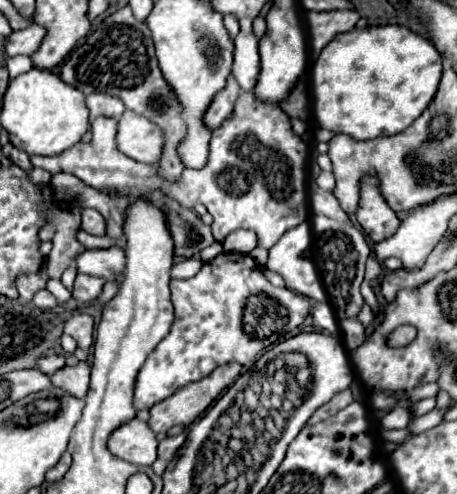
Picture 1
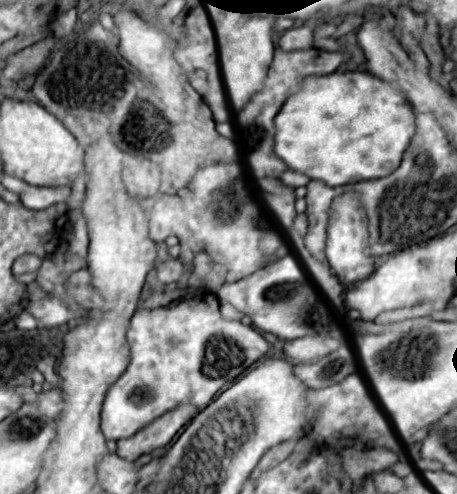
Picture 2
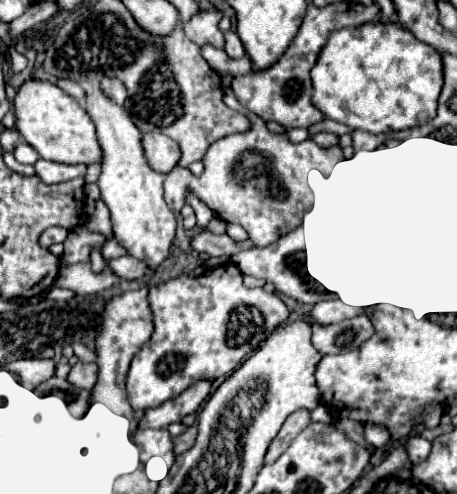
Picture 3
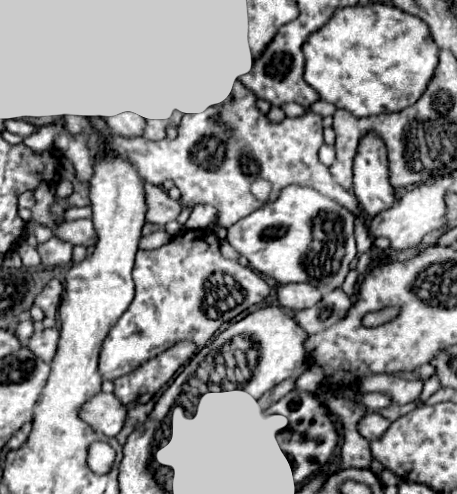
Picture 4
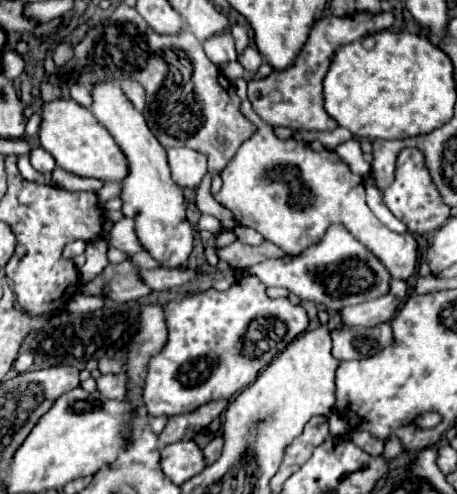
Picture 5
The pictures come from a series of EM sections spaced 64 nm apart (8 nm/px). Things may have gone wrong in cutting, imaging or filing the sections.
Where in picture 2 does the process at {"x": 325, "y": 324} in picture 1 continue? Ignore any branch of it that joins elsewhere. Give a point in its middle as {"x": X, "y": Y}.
{"x": 304, "y": 350}

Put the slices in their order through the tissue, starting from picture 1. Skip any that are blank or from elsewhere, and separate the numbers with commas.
1, 4, 2, 3, 5

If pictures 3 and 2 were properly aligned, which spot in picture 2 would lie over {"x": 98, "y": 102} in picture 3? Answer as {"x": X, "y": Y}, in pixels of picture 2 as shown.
{"x": 87, "y": 127}

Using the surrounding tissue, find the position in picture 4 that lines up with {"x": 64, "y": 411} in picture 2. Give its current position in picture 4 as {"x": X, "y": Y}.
{"x": 63, "y": 350}

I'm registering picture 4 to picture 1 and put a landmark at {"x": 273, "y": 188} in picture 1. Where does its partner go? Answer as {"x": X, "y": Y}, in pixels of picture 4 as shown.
{"x": 239, "y": 167}

